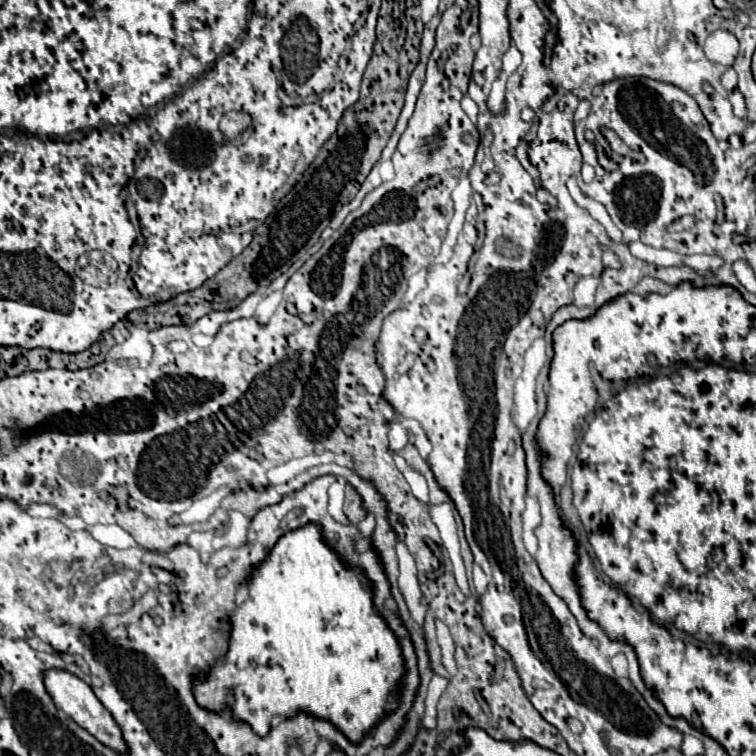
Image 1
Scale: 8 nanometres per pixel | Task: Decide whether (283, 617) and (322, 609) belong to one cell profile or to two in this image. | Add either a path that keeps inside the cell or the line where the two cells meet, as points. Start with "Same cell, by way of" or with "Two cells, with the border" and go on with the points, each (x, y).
Same cell, by way of (323, 603)

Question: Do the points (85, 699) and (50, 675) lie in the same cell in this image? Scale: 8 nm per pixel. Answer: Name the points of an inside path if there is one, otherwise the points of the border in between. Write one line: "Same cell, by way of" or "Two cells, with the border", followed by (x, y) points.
Same cell, by way of (68, 688)

